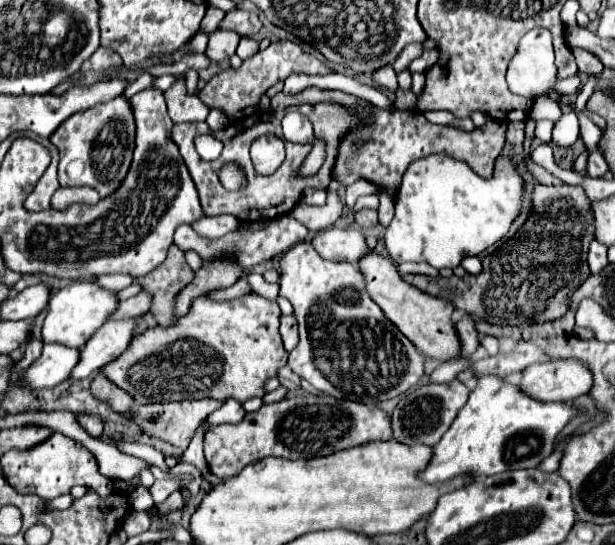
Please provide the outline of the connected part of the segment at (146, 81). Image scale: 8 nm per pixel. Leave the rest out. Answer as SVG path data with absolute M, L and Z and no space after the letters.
M144 73L142 77L138 77L132 85L128 85L126 89L124 89L124 93L122 93L122 97L126 97L126 99L130 99L130 95L134 95L134 93L138 93L138 91L142 91L142 89L146 89L146 87L150 87L152 85L152 75L148 75L148 73Z

